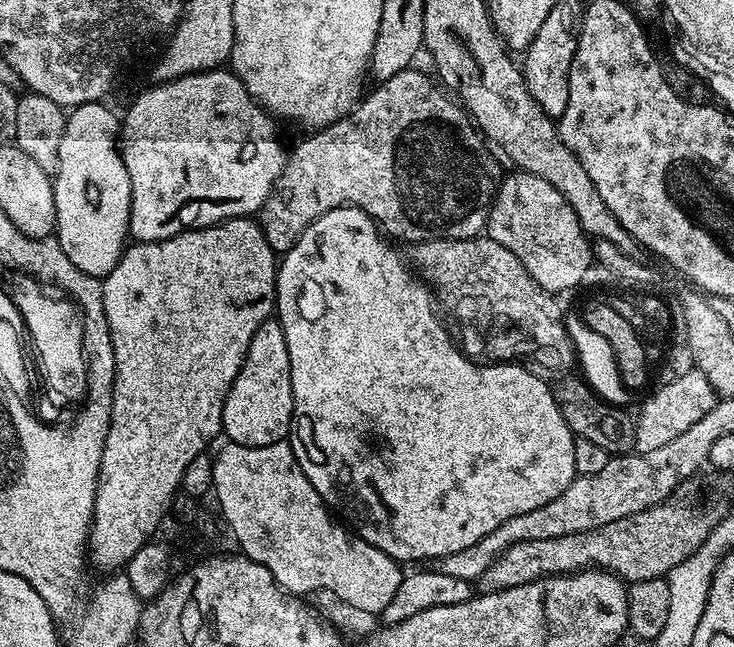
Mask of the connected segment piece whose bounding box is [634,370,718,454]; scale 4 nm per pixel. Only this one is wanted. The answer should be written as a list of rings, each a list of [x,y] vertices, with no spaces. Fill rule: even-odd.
[[[698,370],[669,384],[660,384],[657,389],[653,396],[645,398],[640,413],[634,416],[634,448],[640,454],[658,450],[658,446],[666,446],[666,442],[674,442],[682,430],[690,430],[690,426],[694,426],[702,414],[709,412],[718,399],[710,382]]]

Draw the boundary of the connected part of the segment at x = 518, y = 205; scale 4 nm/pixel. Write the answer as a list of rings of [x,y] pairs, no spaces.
[[[519,170],[513,173],[513,176],[505,175],[496,189],[486,225],[487,235],[506,246],[526,266],[530,278],[548,292],[561,294],[578,287],[587,278],[588,267],[594,264],[590,240],[578,222],[578,214],[570,210],[570,202],[546,178]]]

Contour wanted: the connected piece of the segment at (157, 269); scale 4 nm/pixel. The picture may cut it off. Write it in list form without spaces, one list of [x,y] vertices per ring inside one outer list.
[[[252,218],[226,220],[223,224],[212,224],[208,228],[191,228],[189,232],[180,232],[165,240],[146,240],[132,242],[125,247],[120,260],[103,277],[102,306],[106,310],[106,322],[110,326],[110,342],[114,342],[114,402],[110,414],[110,430],[106,434],[106,446],[102,450],[102,462],[98,474],[98,486],[94,498],[94,514],[92,529],[88,532],[88,555],[91,563],[100,566],[104,574],[112,574],[128,565],[134,554],[144,544],[153,539],[152,536],[160,528],[160,523],[172,511],[172,499],[181,491],[186,466],[194,458],[205,455],[208,443],[222,432],[222,410],[226,402],[226,394],[238,374],[244,361],[244,355],[256,333],[256,327],[266,322],[276,307],[276,270],[277,253],[272,251],[270,242],[266,242],[266,234],[259,223]]]

